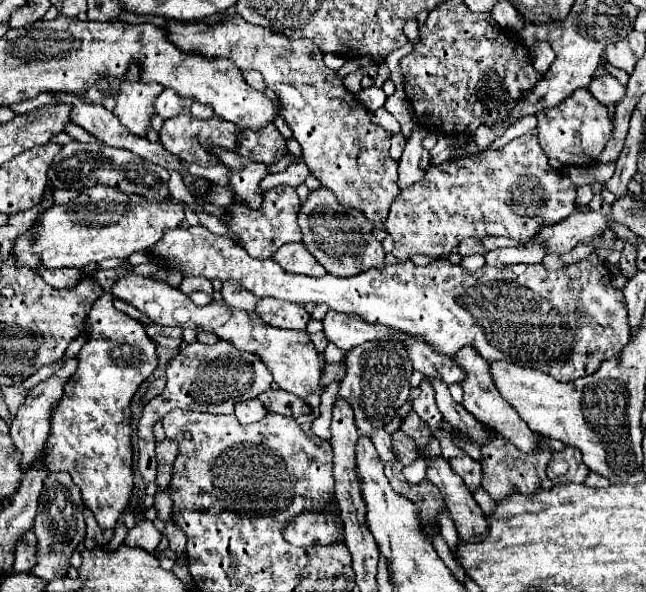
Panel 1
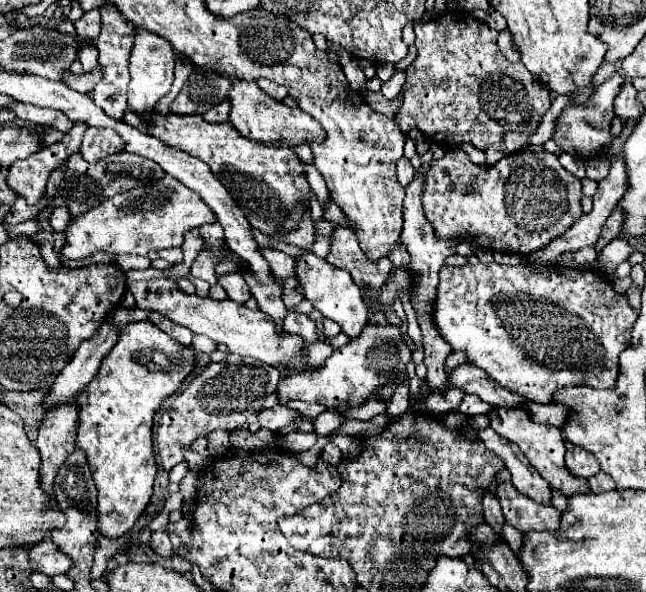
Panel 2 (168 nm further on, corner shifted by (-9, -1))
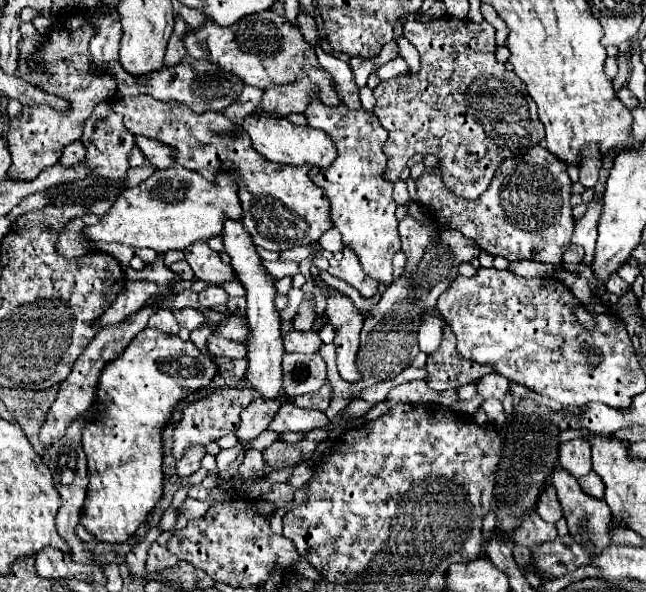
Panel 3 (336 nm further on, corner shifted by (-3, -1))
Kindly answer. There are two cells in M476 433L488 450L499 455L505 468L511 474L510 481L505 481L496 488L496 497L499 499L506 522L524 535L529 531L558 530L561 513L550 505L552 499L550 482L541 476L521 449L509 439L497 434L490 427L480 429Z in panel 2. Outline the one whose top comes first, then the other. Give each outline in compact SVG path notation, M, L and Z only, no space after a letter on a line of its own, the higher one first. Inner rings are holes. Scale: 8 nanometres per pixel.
M490 427L480 429L476 433L485 447L497 453L503 460L505 468L511 474L510 482L518 493L538 502L538 505L550 505L552 499L550 482L532 466L532 462L529 462L517 445Z
M510 481L503 482L496 489L506 522L521 534L559 529L561 513L552 505L538 505L538 502L518 493Z

